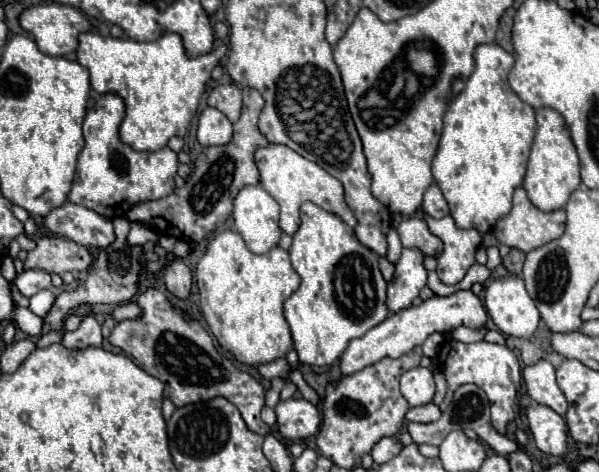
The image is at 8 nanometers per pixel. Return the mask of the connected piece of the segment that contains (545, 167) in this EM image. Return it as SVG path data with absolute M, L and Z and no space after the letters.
M539 108L535 112L537 112L537 134L535 134L531 156L527 162L527 174L525 174L523 188L527 190L529 200L539 210L553 212L553 210L565 208L571 192L581 186L579 158L577 158L573 140L567 132L563 116L555 112L553 108Z

